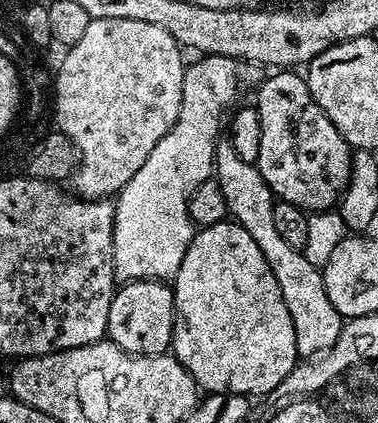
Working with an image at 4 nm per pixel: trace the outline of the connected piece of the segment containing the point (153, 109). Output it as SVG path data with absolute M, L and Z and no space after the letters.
M94 17L87 23L87 31L79 38L79 43L68 46L64 53L65 58L62 59L61 66L57 69L57 77L55 73L55 80L51 85L51 105L53 101L53 113L57 116L56 128L63 135L67 135L67 139L73 145L79 158L77 168L74 169L71 178L71 184L74 185L72 188L75 190L76 196L82 199L109 199L120 193L122 187L133 178L135 171L139 171L139 167L143 167L143 163L147 163L147 155L151 155L151 151L155 151L155 143L159 143L159 139L163 139L163 135L167 135L167 131L171 131L175 119L179 119L179 111L183 103L183 79L187 61L181 58L182 46L177 44L174 37L167 35L167 31L163 31L163 27L155 27L155 23L139 23L139 19L99 19Z

